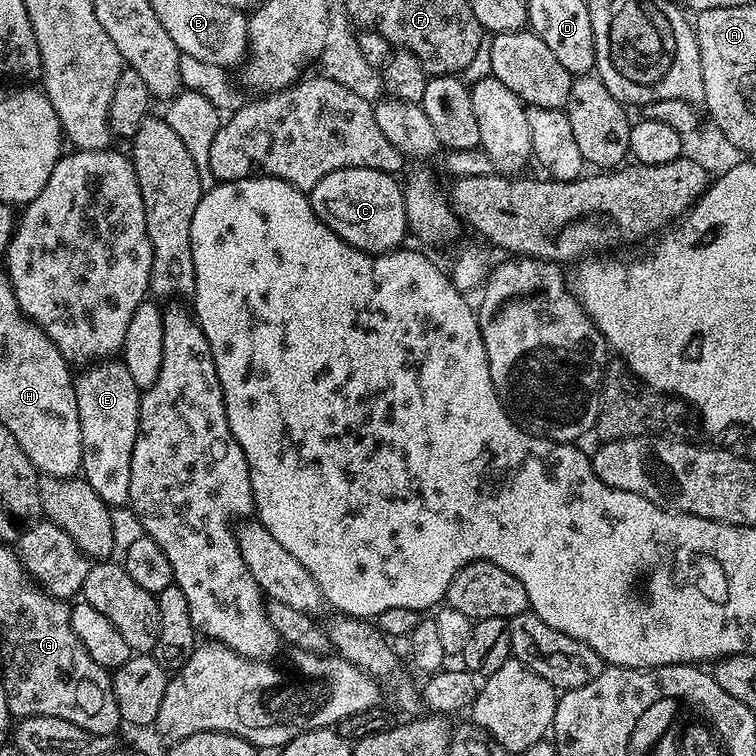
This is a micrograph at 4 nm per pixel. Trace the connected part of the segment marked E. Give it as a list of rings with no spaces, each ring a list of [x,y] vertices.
[[[109,358],[85,367],[75,377],[78,418],[82,430],[82,480],[109,506],[127,505],[130,494],[130,462],[140,429],[142,390],[119,359]]]

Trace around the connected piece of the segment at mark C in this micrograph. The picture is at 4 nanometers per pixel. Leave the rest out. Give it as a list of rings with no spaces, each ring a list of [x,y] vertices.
[[[343,168],[326,174],[318,182],[318,186],[310,189],[310,199],[314,214],[334,234],[342,237],[350,246],[354,246],[363,252],[379,254],[399,249],[400,244],[408,232],[408,219],[406,218],[406,206],[404,205],[404,193],[401,185],[396,185],[397,177],[387,172],[370,170],[369,168]]]

